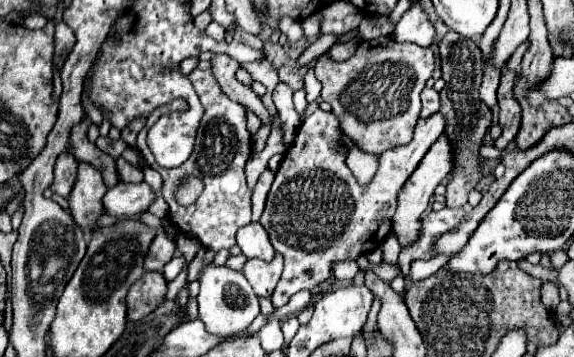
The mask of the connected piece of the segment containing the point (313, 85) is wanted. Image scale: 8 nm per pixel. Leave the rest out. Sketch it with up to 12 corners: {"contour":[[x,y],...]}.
{"contour":[[322,56],[307,66],[304,88],[308,104],[320,97],[322,85],[316,79],[315,65]]}

